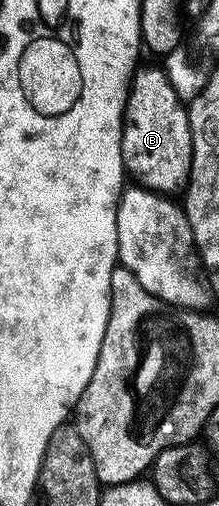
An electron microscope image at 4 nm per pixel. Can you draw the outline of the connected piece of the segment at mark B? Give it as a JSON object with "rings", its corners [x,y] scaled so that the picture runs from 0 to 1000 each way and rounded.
{"rings":[[[639,130],[603,146],[566,211],[557,312],[571,342],[598,354],[607,348],[635,370],[735,383],[804,383],[854,366],[877,318],[858,217],[845,200],[795,182],[744,132]]]}

